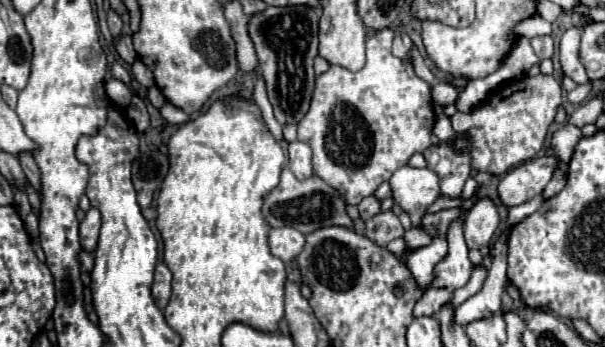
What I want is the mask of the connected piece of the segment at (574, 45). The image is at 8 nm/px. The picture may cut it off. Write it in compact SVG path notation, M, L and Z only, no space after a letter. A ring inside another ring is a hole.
M571 27L563 33L561 43L559 43L559 59L561 59L563 73L569 75L575 83L585 83L587 81L585 67L579 61L581 33L583 33L583 27Z

